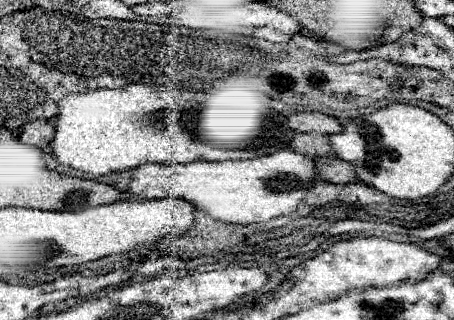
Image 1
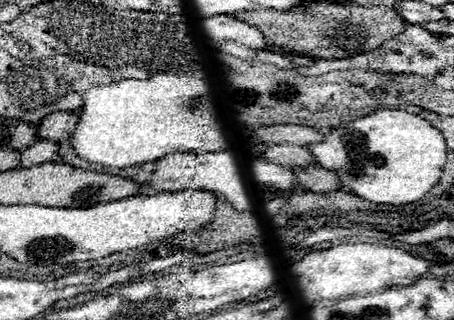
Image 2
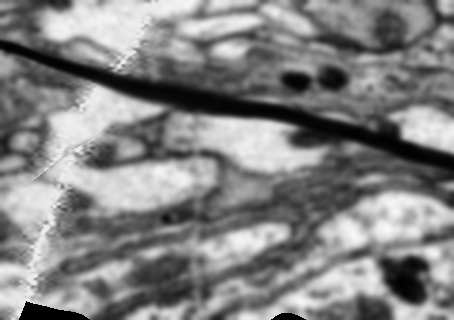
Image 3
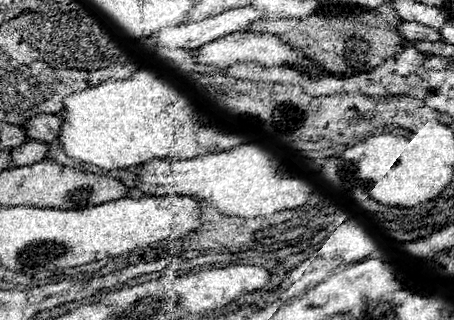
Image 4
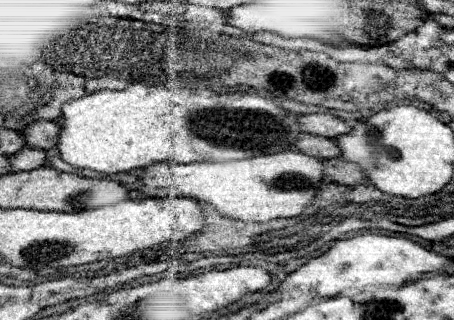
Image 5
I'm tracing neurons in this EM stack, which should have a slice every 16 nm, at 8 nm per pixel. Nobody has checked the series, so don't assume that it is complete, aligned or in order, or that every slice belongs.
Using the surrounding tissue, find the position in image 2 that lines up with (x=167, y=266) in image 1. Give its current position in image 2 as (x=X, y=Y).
(x=180, y=261)

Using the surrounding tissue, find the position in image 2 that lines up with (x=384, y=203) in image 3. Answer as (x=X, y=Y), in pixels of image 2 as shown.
(x=337, y=258)

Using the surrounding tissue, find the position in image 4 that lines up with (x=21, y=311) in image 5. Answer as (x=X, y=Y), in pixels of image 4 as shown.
(x=16, y=316)

